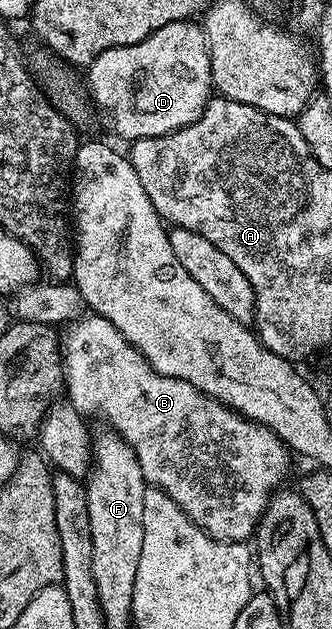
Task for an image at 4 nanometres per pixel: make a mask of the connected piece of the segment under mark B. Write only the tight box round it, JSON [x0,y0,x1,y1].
[61,314,293,544]

